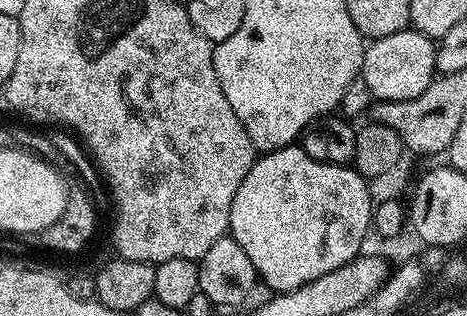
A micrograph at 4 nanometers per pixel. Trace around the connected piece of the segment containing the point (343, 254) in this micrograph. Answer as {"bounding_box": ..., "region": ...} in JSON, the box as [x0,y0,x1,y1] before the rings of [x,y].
{"bounding_box":[229,144,372,291],"region":[[[298,144],[283,146],[280,150],[263,153],[255,161],[254,167],[248,172],[248,176],[244,176],[244,180],[232,200],[229,233],[238,241],[240,248],[244,248],[244,252],[248,252],[248,260],[252,260],[252,264],[255,270],[258,271],[261,281],[263,283],[266,281],[271,286],[271,291],[295,290],[312,280],[320,280],[320,276],[324,276],[344,264],[348,264],[353,258],[357,258],[363,253],[362,241],[365,240],[366,233],[369,235],[372,230],[372,201],[370,202],[370,190],[366,186],[369,186],[367,179],[363,178],[357,170],[349,165],[333,166],[327,162],[312,160],[312,156],[308,156],[303,152],[301,145]]]}

